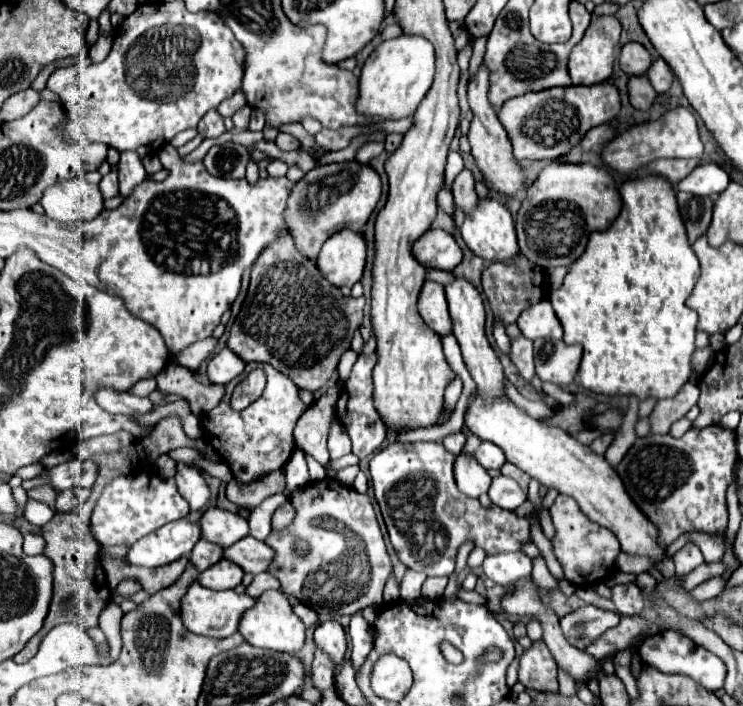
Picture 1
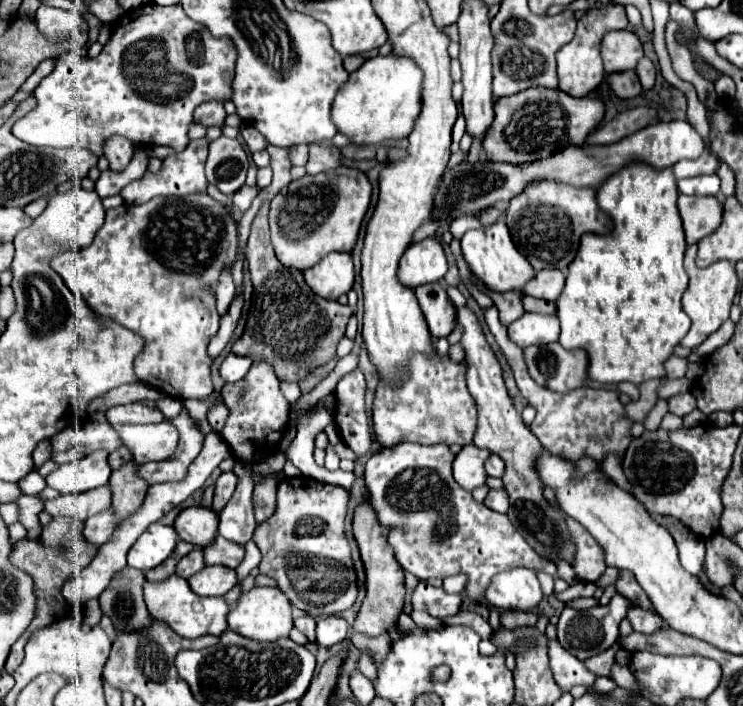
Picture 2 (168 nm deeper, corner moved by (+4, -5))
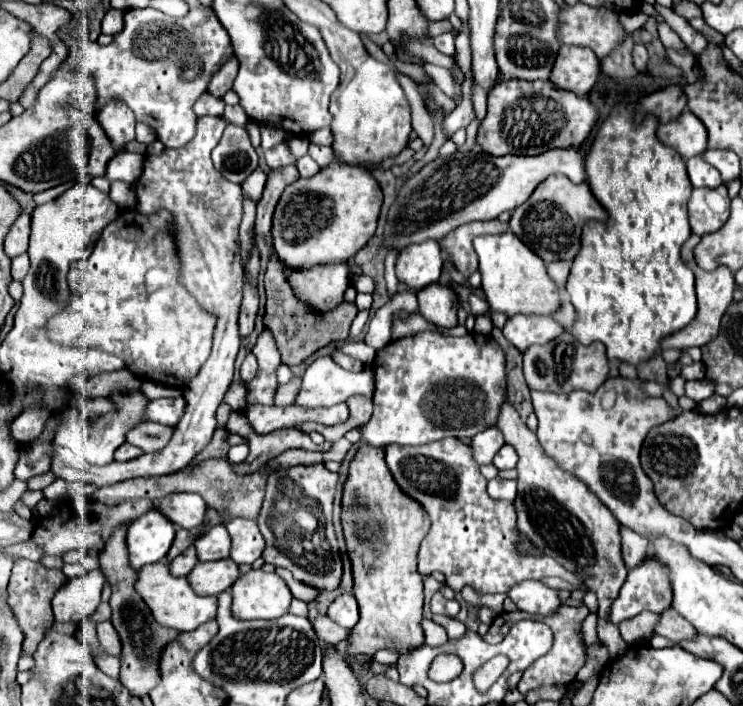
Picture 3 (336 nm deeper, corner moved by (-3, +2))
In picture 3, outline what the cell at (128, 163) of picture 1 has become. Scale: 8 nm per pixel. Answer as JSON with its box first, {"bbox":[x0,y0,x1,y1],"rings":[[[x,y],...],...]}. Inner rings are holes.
{"bbox":[98,100,136,146],"rings":[[[110,100],[102,112],[98,112],[98,122],[106,130],[114,146],[124,146],[134,140],[136,118],[134,112],[120,100]]]}

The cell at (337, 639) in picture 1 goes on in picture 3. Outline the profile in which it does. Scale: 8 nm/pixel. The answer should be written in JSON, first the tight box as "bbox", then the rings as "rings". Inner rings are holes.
{"bbox":[328,594,360,628],"rings":[[[342,594],[338,596],[330,608],[328,608],[328,616],[342,624],[344,628],[354,628],[360,620],[360,614],[358,614],[358,602],[354,598],[354,594]]]}

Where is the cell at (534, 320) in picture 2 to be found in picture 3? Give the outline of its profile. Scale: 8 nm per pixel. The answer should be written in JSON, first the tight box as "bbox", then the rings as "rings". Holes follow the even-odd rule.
{"bbox":[502,314,564,352],"rings":[[[518,314],[508,318],[502,332],[508,342],[512,342],[520,352],[524,352],[534,344],[548,344],[550,340],[558,338],[564,328],[554,318]]]}

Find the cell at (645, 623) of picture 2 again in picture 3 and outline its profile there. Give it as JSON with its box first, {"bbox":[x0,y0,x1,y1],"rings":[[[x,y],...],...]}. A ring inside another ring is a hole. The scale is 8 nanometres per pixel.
{"bbox":[656,608,698,642],"rings":[[[674,608],[666,610],[658,622],[656,634],[670,638],[672,642],[682,642],[682,640],[692,640],[698,636],[696,628],[688,624],[686,618],[682,618]]]}

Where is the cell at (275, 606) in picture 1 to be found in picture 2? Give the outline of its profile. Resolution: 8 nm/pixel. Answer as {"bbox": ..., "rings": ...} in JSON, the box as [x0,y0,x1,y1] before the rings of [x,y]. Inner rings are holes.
{"bbox":[227,587,293,643],"rings":[[[253,587],[249,593],[241,595],[227,621],[229,629],[257,643],[275,643],[281,637],[289,637],[293,629],[291,603],[277,587]]]}

